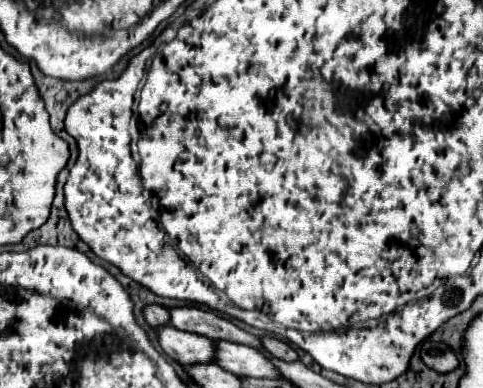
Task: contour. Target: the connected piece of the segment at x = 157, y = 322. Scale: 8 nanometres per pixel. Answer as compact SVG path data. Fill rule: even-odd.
M149 305L145 307L145 319L151 327L163 327L169 325L169 311L159 305Z

